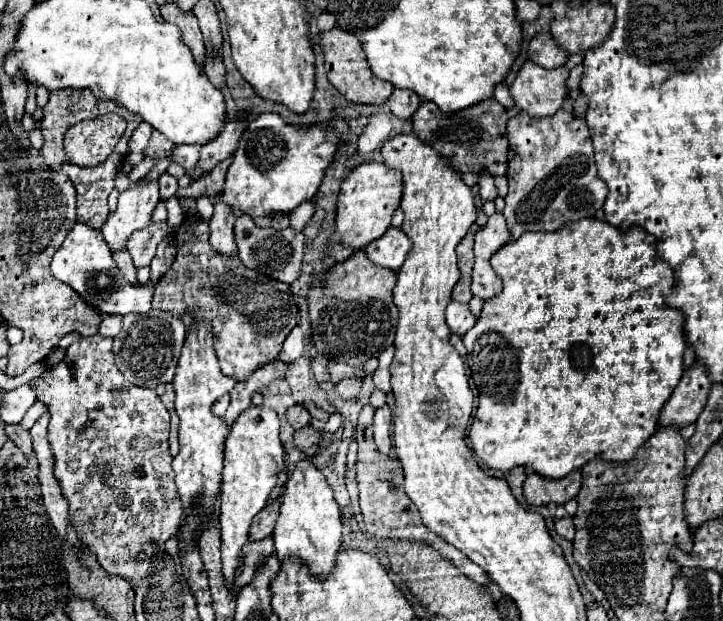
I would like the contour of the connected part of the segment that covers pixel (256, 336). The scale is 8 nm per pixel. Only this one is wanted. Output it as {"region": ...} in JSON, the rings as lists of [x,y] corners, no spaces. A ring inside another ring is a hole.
{"region":[[[200,215],[188,217],[172,235],[176,237],[176,259],[172,267],[156,283],[152,303],[172,303],[170,313],[174,317],[182,317],[184,313],[188,313],[194,321],[208,319],[212,323],[214,349],[216,349],[216,357],[220,361],[222,373],[228,377],[234,377],[236,381],[246,381],[258,367],[264,367],[278,357],[284,339],[290,335],[292,327],[298,321],[298,307],[294,303],[290,287],[286,283],[274,281],[262,273],[256,273],[244,267],[238,255],[228,257],[218,253],[208,241],[208,235],[210,235],[208,221],[202,219]],[[208,307],[220,307],[220,315],[212,317]]]}

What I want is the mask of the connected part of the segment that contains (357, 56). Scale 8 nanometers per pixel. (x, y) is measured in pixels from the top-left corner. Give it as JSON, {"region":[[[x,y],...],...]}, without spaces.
{"region":[[[334,27],[330,31],[320,33],[320,45],[322,45],[322,53],[324,53],[324,69],[328,73],[328,81],[348,101],[352,101],[352,103],[370,103],[370,105],[386,103],[386,99],[390,97],[394,85],[372,75],[372,71],[368,67],[368,61],[366,61],[366,55],[362,51],[362,45],[360,45],[360,41],[356,41],[356,37],[352,37],[344,29]]]}

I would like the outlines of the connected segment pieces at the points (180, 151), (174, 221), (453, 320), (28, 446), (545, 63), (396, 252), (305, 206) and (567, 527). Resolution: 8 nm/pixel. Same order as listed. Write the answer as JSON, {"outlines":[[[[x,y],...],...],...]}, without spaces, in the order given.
{"outlines":[[[[176,145],[174,147],[174,161],[180,163],[186,173],[192,173],[198,165],[198,157],[200,157],[200,149],[202,145]]],[[[178,197],[164,199],[164,205],[168,209],[168,227],[174,231],[182,221],[184,221],[184,211],[178,205]]],[[[450,301],[450,305],[446,307],[446,323],[452,333],[464,335],[472,327],[472,321],[476,321],[476,317],[470,313],[466,303]]],[[[6,425],[6,435],[8,439],[12,439],[24,453],[32,453],[32,441],[30,441],[30,433],[22,427],[22,425]]],[[[538,33],[528,45],[528,59],[544,69],[556,69],[566,63],[568,55],[558,47],[550,33]]],[[[390,227],[380,239],[372,241],[366,247],[366,255],[374,265],[398,271],[410,249],[412,249],[412,241],[408,241],[404,231]]],[[[306,201],[300,207],[296,207],[290,213],[290,227],[296,227],[298,231],[302,231],[302,227],[312,219],[314,211],[316,211],[316,201]]],[[[560,505],[554,513],[554,521],[556,521],[556,531],[560,537],[572,541],[574,539],[574,523],[572,523],[572,517],[566,513],[566,509]]]]}

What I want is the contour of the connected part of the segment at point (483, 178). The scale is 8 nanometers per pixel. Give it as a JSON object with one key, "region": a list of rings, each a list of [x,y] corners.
{"region":[[[482,173],[478,175],[478,189],[480,189],[480,197],[482,199],[494,199],[498,193],[496,193],[496,187],[494,187],[494,179],[490,173]]]}

